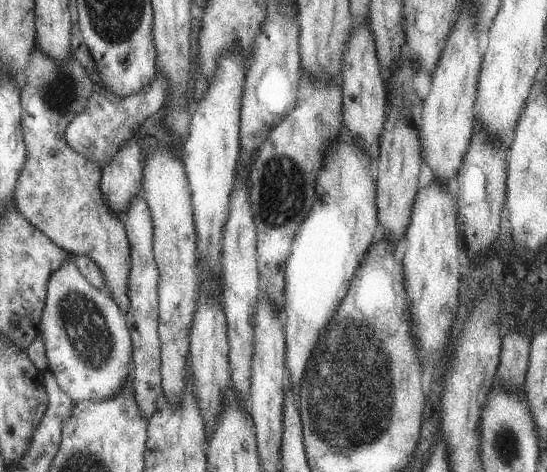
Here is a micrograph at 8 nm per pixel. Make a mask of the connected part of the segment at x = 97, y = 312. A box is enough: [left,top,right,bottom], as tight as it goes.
[37,255,132,403]

